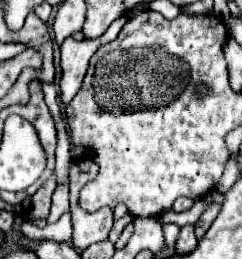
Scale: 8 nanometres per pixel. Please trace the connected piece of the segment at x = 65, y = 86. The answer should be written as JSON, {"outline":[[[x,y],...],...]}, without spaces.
{"outline":[[[119,17],[115,23],[111,23],[111,27],[97,39],[83,39],[83,41],[75,41],[73,37],[69,37],[67,41],[63,41],[61,45],[61,79],[59,79],[59,89],[61,89],[61,101],[67,105],[75,93],[81,89],[81,81],[87,73],[89,67],[89,59],[93,57],[93,53],[113,41],[121,27],[125,25],[127,17]]]}

